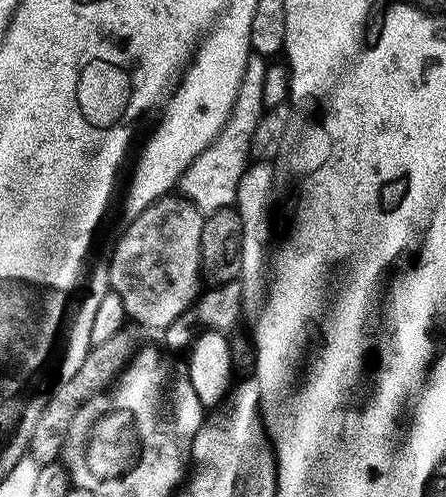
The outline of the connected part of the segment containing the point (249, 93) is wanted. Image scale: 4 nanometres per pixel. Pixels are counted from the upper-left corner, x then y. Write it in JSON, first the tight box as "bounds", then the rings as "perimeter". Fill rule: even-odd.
{"bounds":[182,54,267,213],"perimeter":[[[249,54],[246,69],[242,73],[242,85],[238,85],[238,97],[234,101],[226,125],[220,130],[220,136],[216,138],[215,143],[204,151],[190,173],[182,180],[182,191],[184,187],[185,193],[188,194],[185,195],[187,200],[202,208],[205,213],[235,208],[232,206],[235,205],[236,198],[240,195],[240,187],[242,191],[242,184],[250,170],[254,131],[258,129],[258,123],[262,121],[266,110],[262,85],[266,82],[267,68],[265,56]]]}

